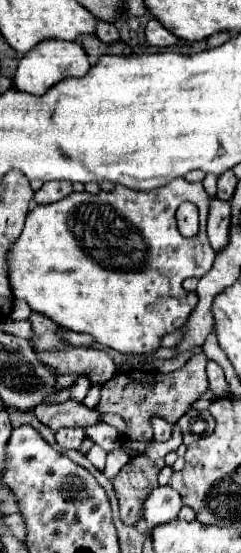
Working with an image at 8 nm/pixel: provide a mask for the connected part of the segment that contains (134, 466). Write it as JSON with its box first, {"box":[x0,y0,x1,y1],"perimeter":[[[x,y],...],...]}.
{"box":[113,455,163,525],"perimeter":[[[145,455],[133,457],[113,479],[119,499],[119,513],[125,525],[133,525],[143,515],[143,499],[157,487],[157,475],[163,469],[163,459],[149,459]]]}

